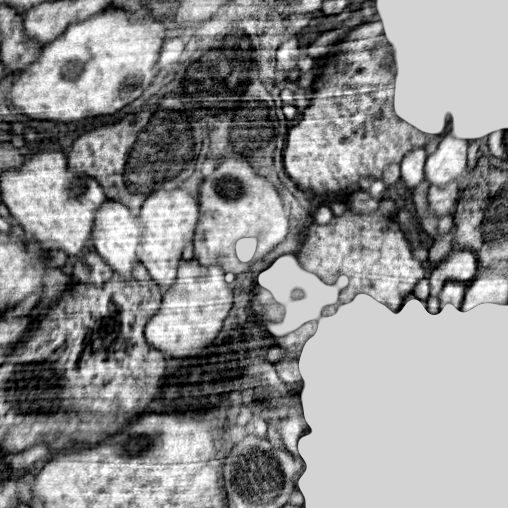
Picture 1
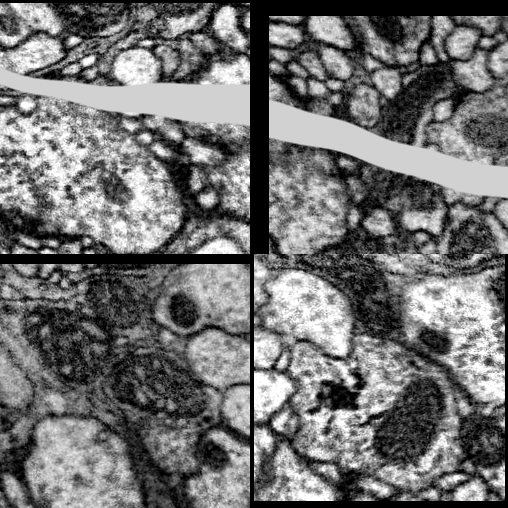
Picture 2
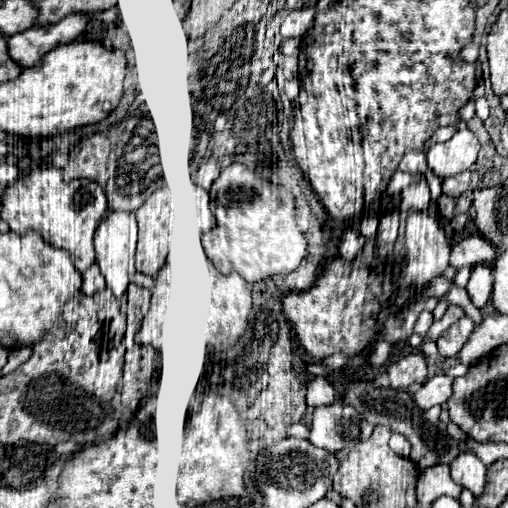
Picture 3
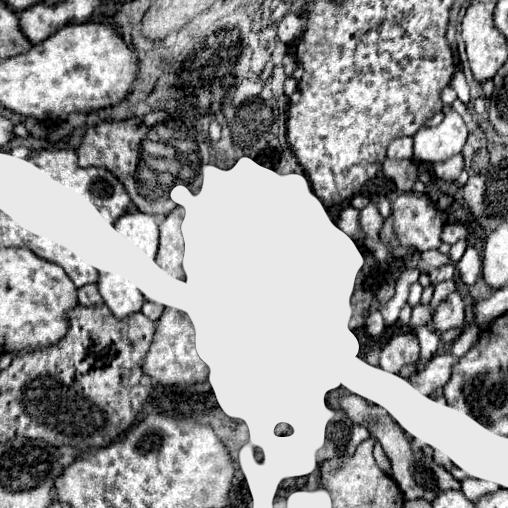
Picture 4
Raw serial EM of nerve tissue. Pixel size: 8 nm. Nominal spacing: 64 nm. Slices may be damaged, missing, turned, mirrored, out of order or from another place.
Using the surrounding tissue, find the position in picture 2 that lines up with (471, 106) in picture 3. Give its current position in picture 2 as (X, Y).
(86, 73)

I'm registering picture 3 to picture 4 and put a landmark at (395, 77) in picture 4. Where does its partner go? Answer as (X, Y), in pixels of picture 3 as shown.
(410, 91)

